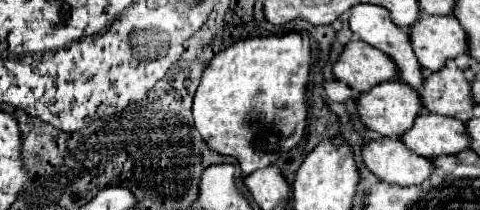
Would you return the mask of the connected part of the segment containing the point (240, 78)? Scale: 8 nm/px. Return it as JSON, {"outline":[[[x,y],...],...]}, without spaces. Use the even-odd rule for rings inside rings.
{"outline":[[[288,32],[282,36],[254,36],[248,40],[238,40],[226,50],[218,52],[210,66],[202,74],[202,82],[196,90],[192,114],[194,124],[202,138],[224,156],[234,156],[244,174],[252,174],[264,166],[270,166],[280,158],[280,154],[290,152],[304,136],[306,118],[308,118],[308,102],[306,102],[306,86],[312,68],[312,50],[306,34]],[[258,90],[264,90],[258,104],[252,104],[252,96]]]}

